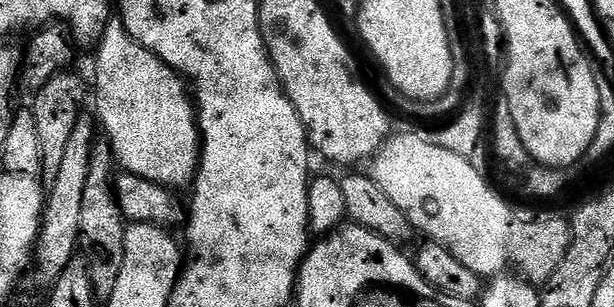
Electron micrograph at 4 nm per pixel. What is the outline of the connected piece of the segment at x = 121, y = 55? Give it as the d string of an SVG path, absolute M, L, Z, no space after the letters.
M119 19L109 20L98 48L94 105L96 101L96 113L108 132L107 140L114 150L119 168L123 172L145 177L156 185L191 186L200 163L202 138L198 128L198 113L184 78L158 55L135 41Z

